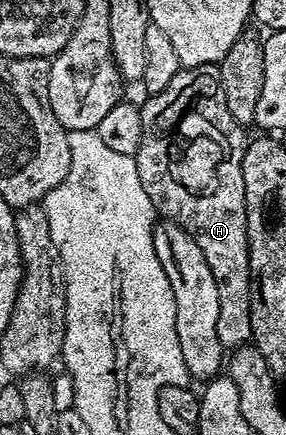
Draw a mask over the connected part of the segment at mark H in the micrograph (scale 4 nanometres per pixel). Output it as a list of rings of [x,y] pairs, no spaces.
[[[205,64],[204,66],[196,66],[195,68],[179,67],[176,78],[172,78],[172,82],[168,82],[168,86],[164,86],[164,90],[147,95],[146,101],[141,101],[140,107],[140,126],[142,133],[140,134],[140,146],[138,148],[146,148],[146,166],[150,166],[150,152],[156,148],[158,142],[162,142],[164,138],[166,144],[172,148],[174,152],[174,160],[178,160],[176,164],[188,164],[188,160],[184,160],[184,152],[178,148],[178,134],[180,136],[190,136],[190,134],[202,134],[214,138],[218,144],[222,144],[222,150],[226,150],[226,146],[230,146],[230,158],[226,164],[222,164],[220,170],[220,178],[218,178],[218,190],[214,198],[208,198],[210,202],[194,202],[194,204],[204,204],[204,206],[190,206],[190,198],[186,202],[164,202],[164,210],[168,214],[182,214],[182,226],[191,238],[196,242],[196,246],[200,246],[200,251],[204,254],[204,262],[208,262],[208,270],[212,270],[212,278],[216,278],[216,291],[220,294],[220,314],[216,317],[216,338],[220,338],[223,349],[233,350],[241,348],[251,343],[250,335],[252,334],[252,310],[250,309],[250,263],[248,262],[248,226],[246,225],[246,203],[244,202],[244,170],[242,163],[244,162],[244,154],[248,143],[248,136],[245,136],[243,125],[237,124],[232,118],[232,114],[228,114],[228,108],[218,108],[220,112],[220,126],[200,126],[200,130],[188,130],[188,118],[182,118],[172,106],[168,104],[190,104],[192,100],[188,98],[196,98],[196,104],[216,104],[216,102],[224,102],[218,100],[218,90],[221,85],[218,82],[218,70],[215,65]]]

